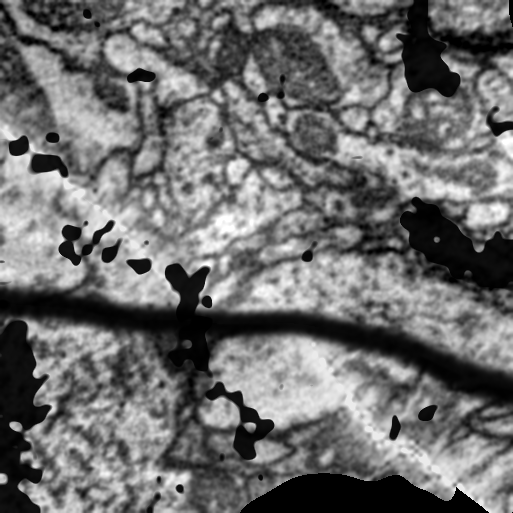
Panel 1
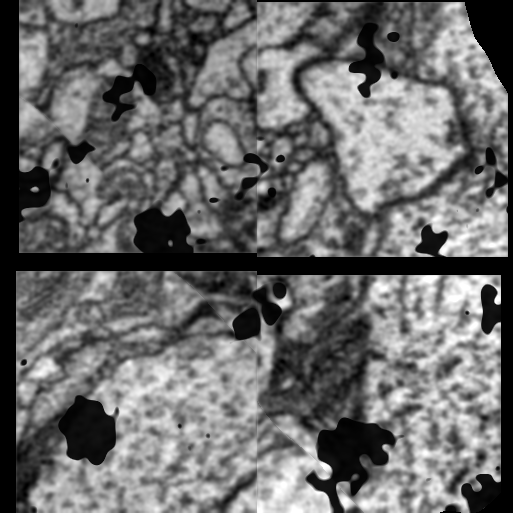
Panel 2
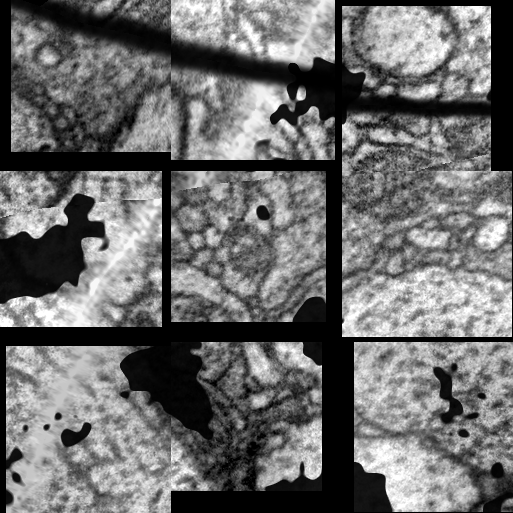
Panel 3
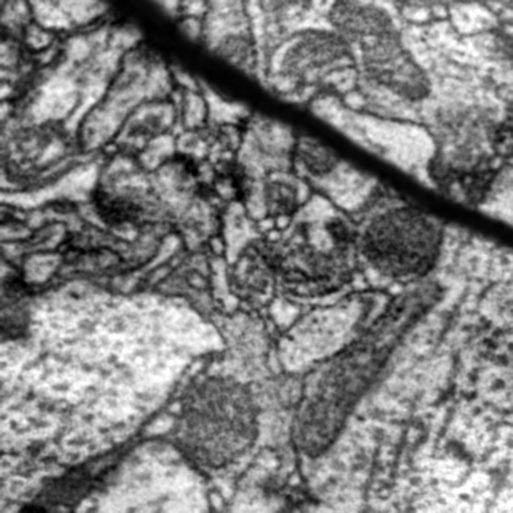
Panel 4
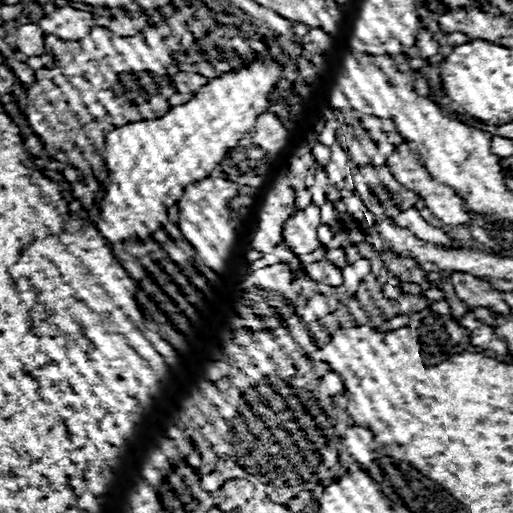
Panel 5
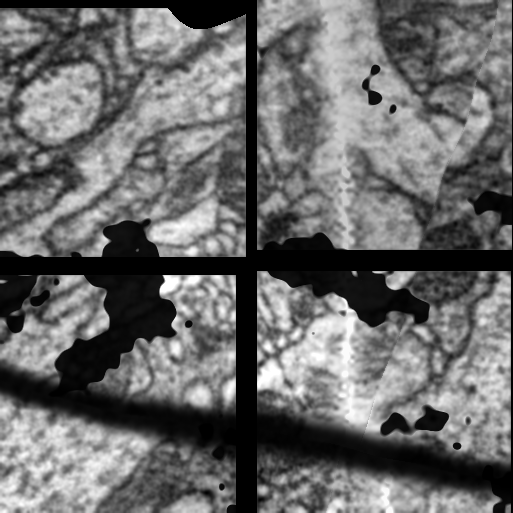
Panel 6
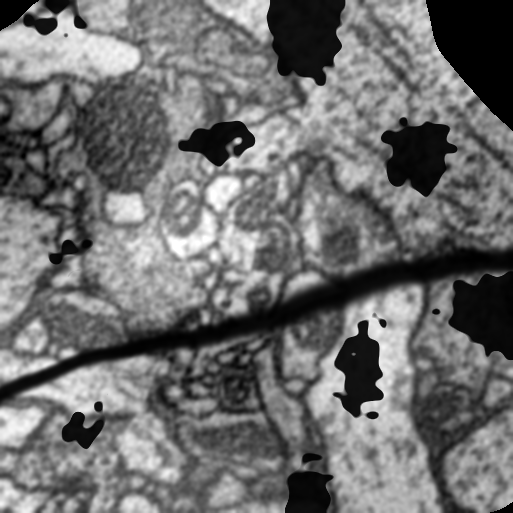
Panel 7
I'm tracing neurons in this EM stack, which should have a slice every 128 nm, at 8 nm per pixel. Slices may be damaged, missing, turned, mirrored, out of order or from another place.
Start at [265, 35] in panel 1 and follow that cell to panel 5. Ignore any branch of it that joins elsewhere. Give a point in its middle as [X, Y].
[404, 164]

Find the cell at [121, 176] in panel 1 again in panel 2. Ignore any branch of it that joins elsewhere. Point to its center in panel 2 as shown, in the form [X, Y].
[284, 148]

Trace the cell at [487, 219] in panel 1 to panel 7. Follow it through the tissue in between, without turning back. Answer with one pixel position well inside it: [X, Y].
[35, 335]

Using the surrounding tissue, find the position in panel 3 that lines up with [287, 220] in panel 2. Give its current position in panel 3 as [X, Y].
[184, 275]

